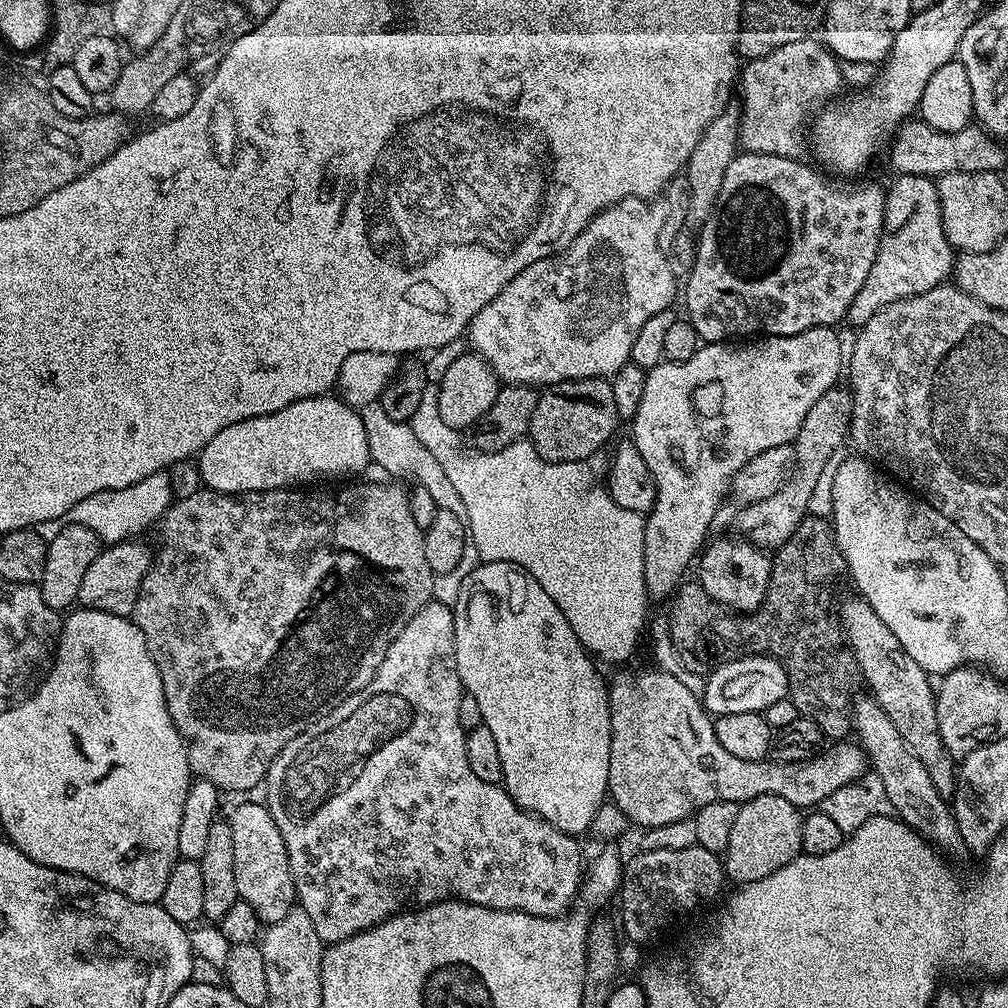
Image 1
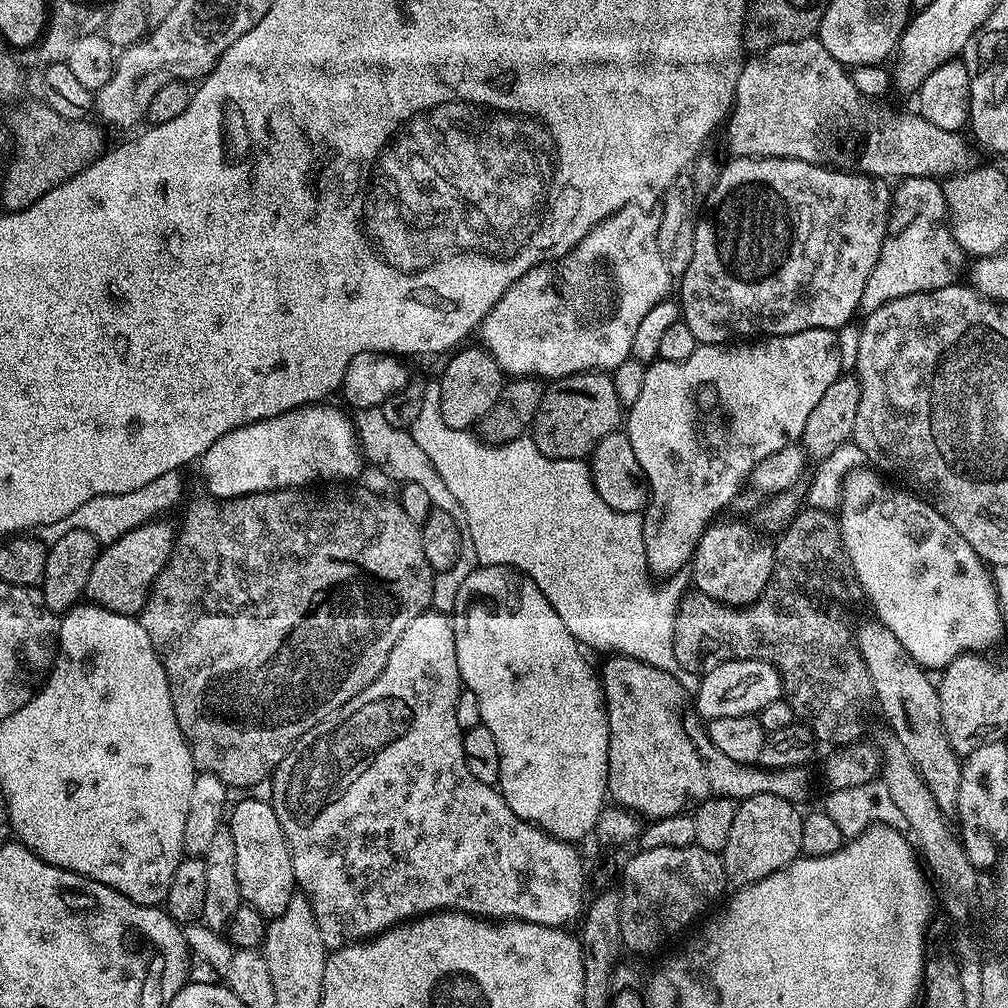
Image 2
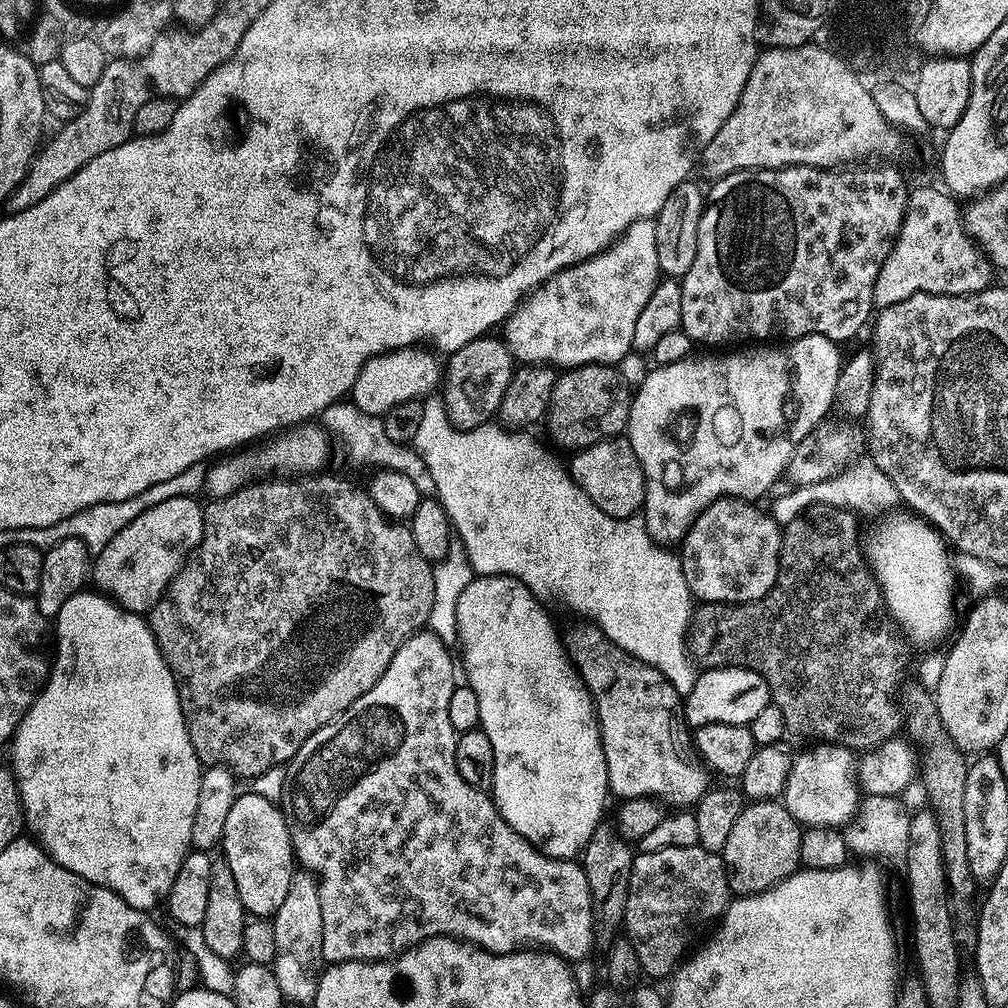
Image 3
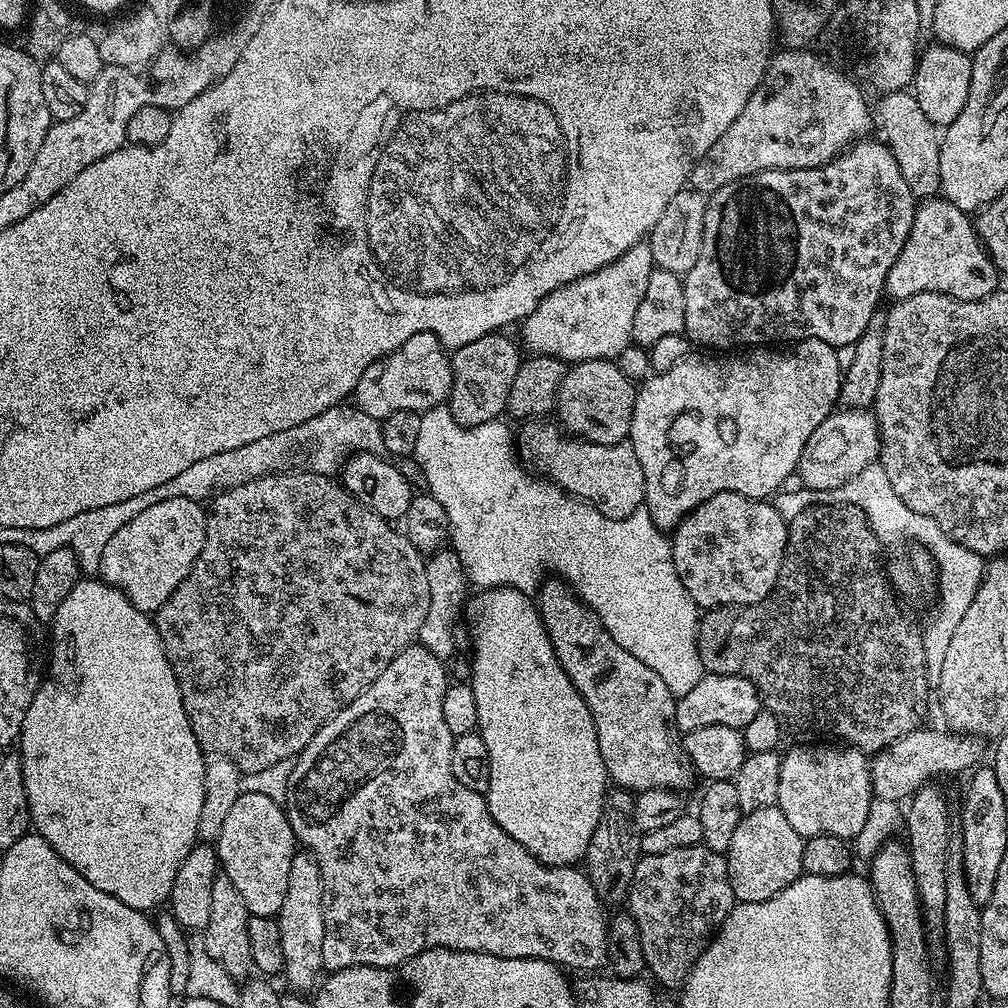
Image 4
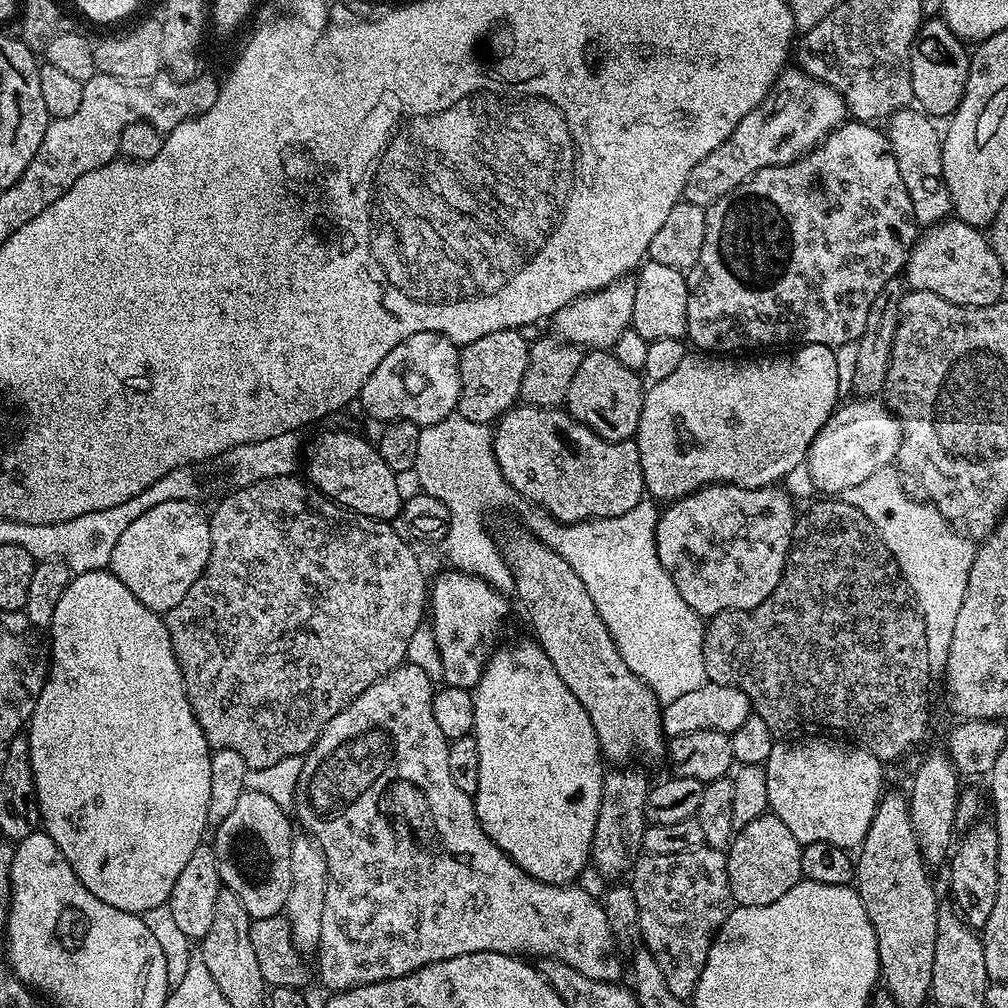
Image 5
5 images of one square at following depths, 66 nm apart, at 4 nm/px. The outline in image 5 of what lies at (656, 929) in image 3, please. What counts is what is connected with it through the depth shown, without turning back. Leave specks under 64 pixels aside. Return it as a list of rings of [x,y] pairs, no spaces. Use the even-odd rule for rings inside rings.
[[[707,846],[682,854],[644,854],[631,870],[630,887],[640,915],[643,947],[654,954],[674,998],[691,1001],[712,941],[733,907],[727,855]]]

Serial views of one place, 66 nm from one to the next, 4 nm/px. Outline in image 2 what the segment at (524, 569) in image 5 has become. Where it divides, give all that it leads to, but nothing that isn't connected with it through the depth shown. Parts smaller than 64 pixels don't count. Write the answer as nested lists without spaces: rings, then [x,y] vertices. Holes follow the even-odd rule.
[[[612,654],[607,659],[598,675],[608,715],[608,796],[617,805],[632,809],[644,818],[659,818],[679,816],[687,804],[695,806],[711,796],[725,796],[737,802],[758,794],[797,799],[796,795],[804,788],[803,767],[768,771],[726,758],[710,742],[705,725],[696,714],[693,697],[666,670],[658,670],[633,656]]]

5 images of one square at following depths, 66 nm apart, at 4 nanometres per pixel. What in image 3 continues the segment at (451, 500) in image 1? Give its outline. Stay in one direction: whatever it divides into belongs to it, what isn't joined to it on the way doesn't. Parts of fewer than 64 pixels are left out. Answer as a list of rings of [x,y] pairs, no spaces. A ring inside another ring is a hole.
[[[337,402],[322,413],[322,424],[335,439],[336,436],[340,439],[341,446],[348,451],[348,456],[354,463],[369,464],[372,470],[406,474],[406,478],[410,478],[410,482],[414,482],[414,486],[418,486],[418,490],[425,497],[435,497],[434,478],[430,475],[426,462],[416,452],[415,447],[399,444],[394,442],[394,438],[389,438],[381,417],[366,414],[366,410],[358,410],[354,403]]]

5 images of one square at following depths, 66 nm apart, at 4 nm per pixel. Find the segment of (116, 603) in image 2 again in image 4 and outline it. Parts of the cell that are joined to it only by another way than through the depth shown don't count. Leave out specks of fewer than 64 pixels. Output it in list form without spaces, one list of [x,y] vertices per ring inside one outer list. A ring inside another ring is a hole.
[[[166,498],[126,522],[106,550],[102,550],[99,579],[116,588],[139,610],[154,614],[178,590],[202,554],[206,538],[205,509],[201,501],[190,498]]]

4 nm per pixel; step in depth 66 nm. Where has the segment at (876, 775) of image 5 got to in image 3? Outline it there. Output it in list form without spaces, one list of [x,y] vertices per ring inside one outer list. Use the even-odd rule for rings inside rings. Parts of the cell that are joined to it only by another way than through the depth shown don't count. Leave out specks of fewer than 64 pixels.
[[[816,742],[811,746],[793,759],[784,787],[783,806],[801,826],[840,828],[855,815],[858,803],[853,753],[841,744]]]

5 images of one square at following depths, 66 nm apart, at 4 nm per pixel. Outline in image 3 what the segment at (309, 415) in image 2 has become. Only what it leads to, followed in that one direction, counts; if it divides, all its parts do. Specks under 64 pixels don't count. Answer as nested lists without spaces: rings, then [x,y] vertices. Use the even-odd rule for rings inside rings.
[[[305,422],[299,426],[293,426],[287,430],[281,431],[275,438],[269,439],[268,444],[265,448],[260,448],[256,452],[256,457],[248,456],[236,456],[240,454],[232,454],[227,458],[220,458],[215,461],[217,462],[213,468],[207,469],[204,477],[204,488],[207,495],[212,498],[219,498],[222,496],[228,496],[231,492],[236,492],[238,489],[244,487],[246,481],[249,479],[248,472],[252,472],[255,468],[277,468],[277,473],[280,474],[316,474],[321,471],[320,468],[324,464],[324,459],[328,456],[328,440],[330,436],[327,431],[319,423],[316,422]]]

